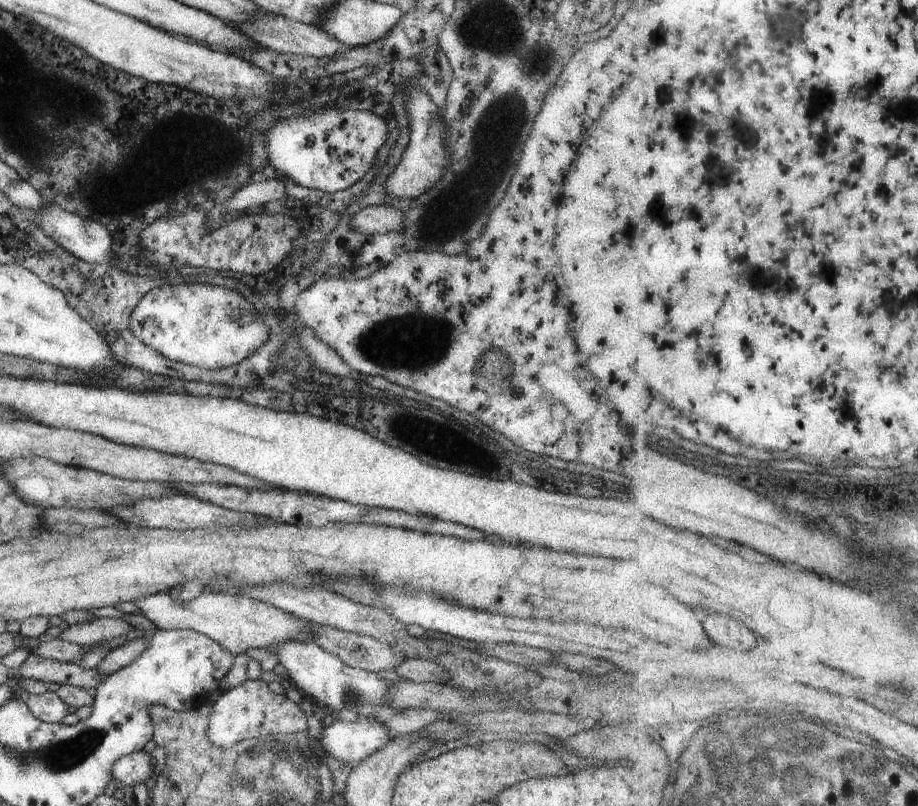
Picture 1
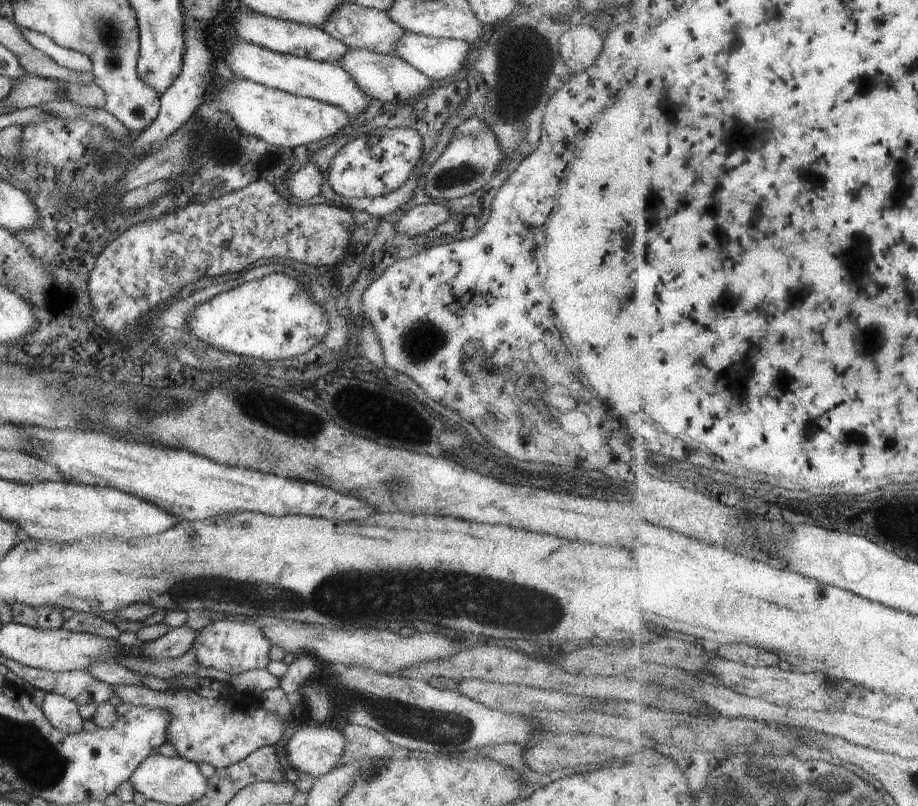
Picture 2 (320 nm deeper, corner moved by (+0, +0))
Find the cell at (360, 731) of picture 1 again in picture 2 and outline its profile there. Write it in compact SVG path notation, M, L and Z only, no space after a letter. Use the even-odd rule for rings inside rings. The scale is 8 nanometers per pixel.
M298 726L287 742L291 769L317 779L336 768L345 748L341 732L329 726Z

